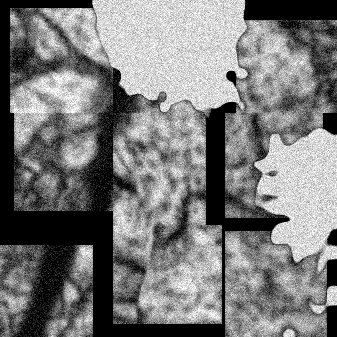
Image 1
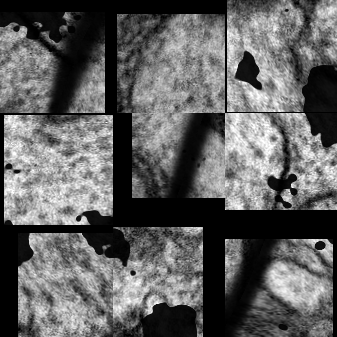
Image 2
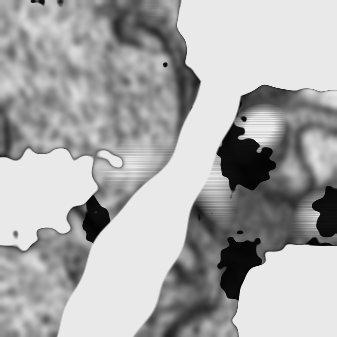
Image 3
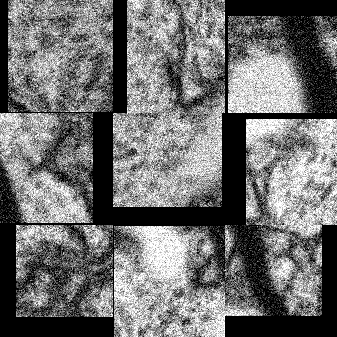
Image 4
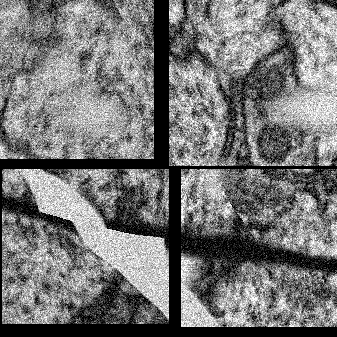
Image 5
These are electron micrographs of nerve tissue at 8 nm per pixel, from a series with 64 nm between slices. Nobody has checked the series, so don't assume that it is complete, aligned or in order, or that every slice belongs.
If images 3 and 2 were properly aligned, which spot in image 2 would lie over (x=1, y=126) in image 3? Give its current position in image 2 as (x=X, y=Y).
(x=279, y=145)

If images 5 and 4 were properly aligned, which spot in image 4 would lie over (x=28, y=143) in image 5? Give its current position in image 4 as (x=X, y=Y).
(x=177, y=1)

